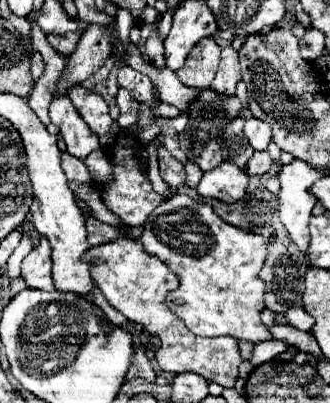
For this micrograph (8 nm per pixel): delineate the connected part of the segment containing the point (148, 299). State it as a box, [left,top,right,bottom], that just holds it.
[83,239,241,387]

